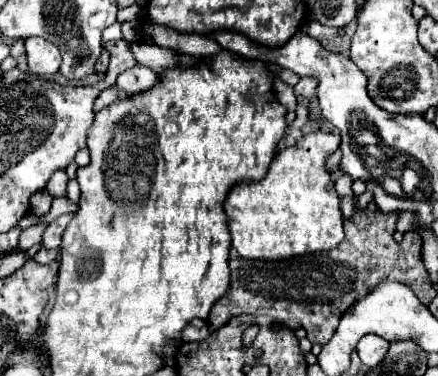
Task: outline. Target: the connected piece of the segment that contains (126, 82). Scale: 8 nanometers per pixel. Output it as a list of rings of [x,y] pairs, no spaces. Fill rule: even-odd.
[[[134,65],[134,67],[126,69],[126,71],[122,71],[118,75],[118,81],[116,81],[118,89],[122,93],[126,93],[126,95],[146,91],[146,89],[154,87],[156,83],[158,83],[158,75],[152,69],[144,67],[144,65]]]

